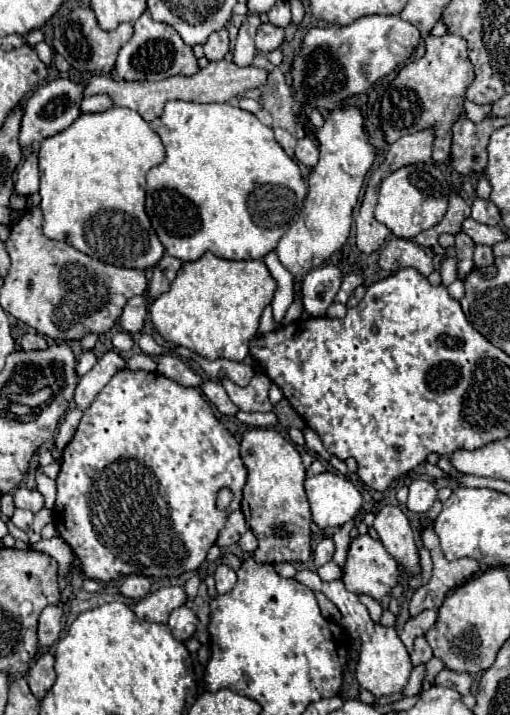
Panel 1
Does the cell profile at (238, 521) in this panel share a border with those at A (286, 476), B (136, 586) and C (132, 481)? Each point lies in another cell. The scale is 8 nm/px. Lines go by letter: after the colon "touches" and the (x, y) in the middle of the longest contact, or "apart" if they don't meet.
A: touches (244, 518)
B: apart
C: touches (225, 523)

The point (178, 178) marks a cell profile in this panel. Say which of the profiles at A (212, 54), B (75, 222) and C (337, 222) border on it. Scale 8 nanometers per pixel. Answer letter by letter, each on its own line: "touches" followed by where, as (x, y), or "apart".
A: apart
B: touches (146, 190)
C: touches (297, 217)

